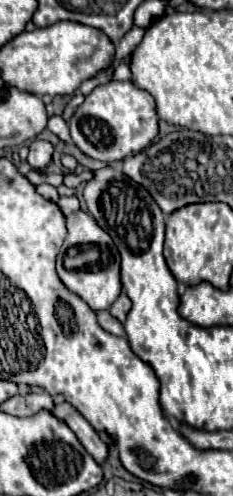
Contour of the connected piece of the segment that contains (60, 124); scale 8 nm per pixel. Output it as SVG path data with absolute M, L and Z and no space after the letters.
M51 117L48 119L47 128L65 143L71 143L71 136L66 121L63 117Z

